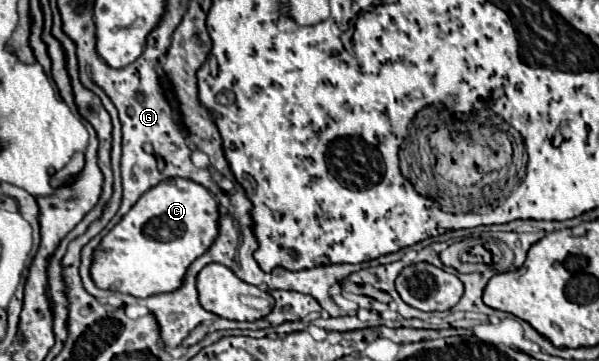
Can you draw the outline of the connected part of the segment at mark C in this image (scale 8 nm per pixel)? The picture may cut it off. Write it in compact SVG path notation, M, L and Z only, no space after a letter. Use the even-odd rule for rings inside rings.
M185 178L159 182L143 194L129 214L95 250L91 276L97 288L147 298L181 288L189 266L219 236L219 204L201 184Z

